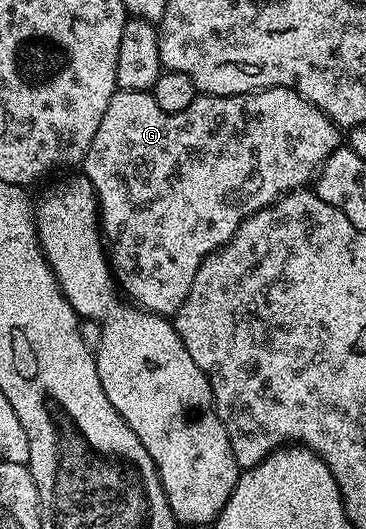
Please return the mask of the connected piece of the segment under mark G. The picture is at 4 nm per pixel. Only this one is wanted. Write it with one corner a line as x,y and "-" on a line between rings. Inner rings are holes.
260,88
257,92
242,92
236,96
199,94
191,105
177,114
169,114
161,110
161,106
157,106
157,102
151,97
150,91
116,90
113,98
109,98
109,106
105,106
105,118
101,118
101,126
97,126
97,134
93,134
93,142
85,154
81,172
89,178
95,197
99,199
101,231
109,245
111,270
122,295
145,312
154,312
156,316
174,317
179,311
181,302
185,302
189,294
189,286
193,286
193,278
201,264
205,262
205,258
221,246
225,246
229,238
233,238
237,226
245,222
245,218
269,206
274,200
280,200
287,192
306,189
314,181
319,169
329,158
329,154
333,154
341,147
339,136
341,136
341,129
324,112
317,110
313,102
301,98
301,94
288,88

